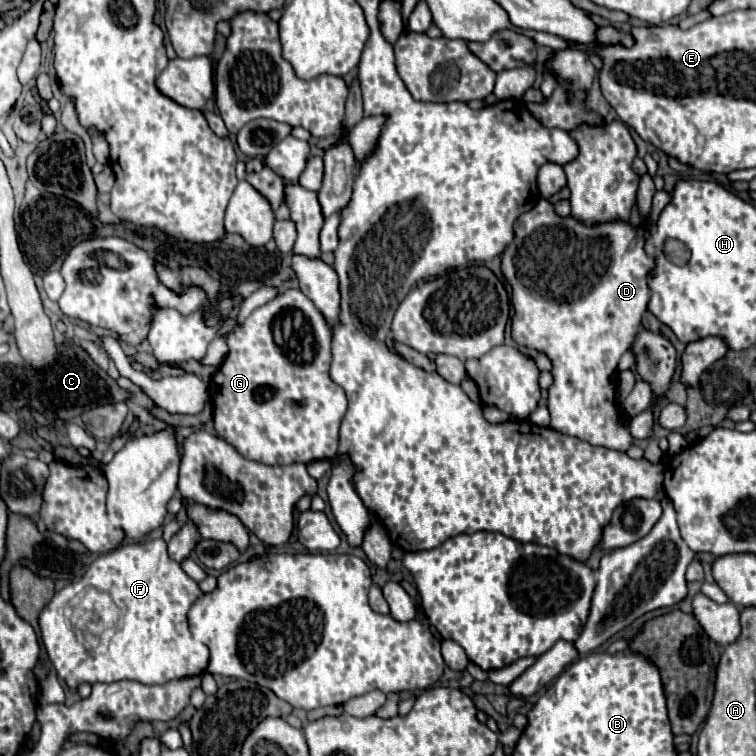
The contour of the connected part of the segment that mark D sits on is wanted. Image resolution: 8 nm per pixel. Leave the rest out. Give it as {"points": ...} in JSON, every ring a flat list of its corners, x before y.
{"points":[[540,199,534,209,530,209,528,213,518,217,516,237,514,237,512,245,508,245,508,249,502,253,502,271,504,271,506,279,512,285,512,303,514,303,514,311,516,311,516,315,512,319,512,337,514,337,516,343,520,343,520,345,524,345,528,349,544,351,552,359,552,365,554,365,554,369,552,369,554,385,548,391,550,393,548,395,548,409,550,409,550,415,552,415,550,427,560,431,560,433,566,433,566,435,578,437,582,441,588,441,590,445,600,445,600,447,608,447,608,449,622,451,622,453,626,453,628,447,632,445,632,435,628,433,626,419,620,415,620,411,616,407,616,387,614,387,612,377,616,377,616,365,618,365,620,357,628,351,628,345,632,345,632,341,636,339,636,333,640,329,640,319,642,319,642,313,646,311,648,297,650,297,650,293,648,293,648,273,652,269,652,261,648,261,648,255,644,253,644,241,646,241,646,235,644,235,642,227,634,229,624,221,586,227,580,221,576,221,574,217,564,219,564,217,556,215,552,203,546,201,546,199]]}

